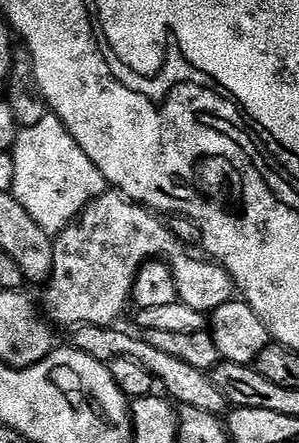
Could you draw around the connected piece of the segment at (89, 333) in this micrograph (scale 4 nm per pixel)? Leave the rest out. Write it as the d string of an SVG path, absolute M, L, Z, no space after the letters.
M81 325L73 333L75 336L72 342L79 352L96 358L99 363L109 364L122 357L128 357L130 360L140 362L149 373L153 374L161 389L163 386L164 389L162 390L167 394L167 397L180 406L197 406L214 415L223 415L227 411L227 400L207 373L196 370L195 367L180 361L178 358L173 358L173 356L162 350L157 350L156 347L147 344L143 337L138 336L136 338L116 329L117 327L114 326L106 328Z

